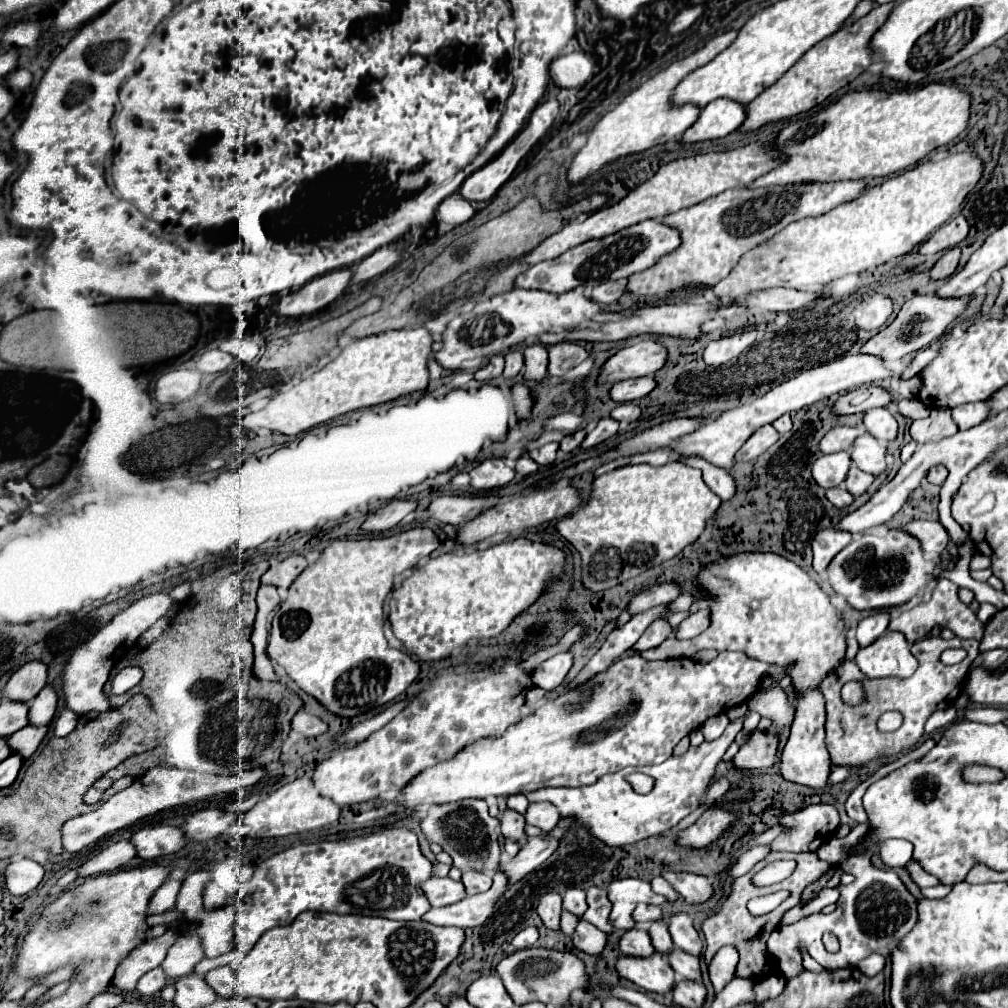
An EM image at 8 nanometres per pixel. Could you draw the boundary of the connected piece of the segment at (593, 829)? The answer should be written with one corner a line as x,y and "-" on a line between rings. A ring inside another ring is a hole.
743,718
737,722
731,722
721,738
713,742
701,742
699,746
691,746
681,756
671,756
659,766
641,766
641,768
625,768
615,774
607,774
605,778
599,778
593,786
581,786
581,788
545,788
525,794
529,802
551,802
561,818
575,818
581,826
589,830
595,838
599,838
607,846
627,846
635,844
639,840
645,840
649,836
661,834
675,826
681,818
691,814
705,796
711,778
715,776
715,766
719,764
721,756
729,748
729,744
735,740
737,732
743,728
-
631,772
643,772
655,778
655,788
639,796
627,782
625,776

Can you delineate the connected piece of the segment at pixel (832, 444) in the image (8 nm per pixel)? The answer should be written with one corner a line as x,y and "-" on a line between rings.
837,426
825,434
825,438
819,444
819,450
823,454
839,452
839,450
851,450
855,438
865,434
863,428
851,428
851,426

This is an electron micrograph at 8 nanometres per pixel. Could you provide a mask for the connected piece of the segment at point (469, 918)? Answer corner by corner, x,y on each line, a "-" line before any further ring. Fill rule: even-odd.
498,871
493,878
493,886
487,892
465,896
461,902
453,906
431,908
421,920
437,926
457,926
457,928
481,926
487,920
487,916
493,912
499,894
505,890
505,884
507,877
503,872

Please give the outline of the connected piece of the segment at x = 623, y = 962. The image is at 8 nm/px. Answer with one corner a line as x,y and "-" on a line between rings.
655,952
649,958
621,956
617,962
617,970
623,978
631,980
647,992
669,994
675,986
675,972
659,952

